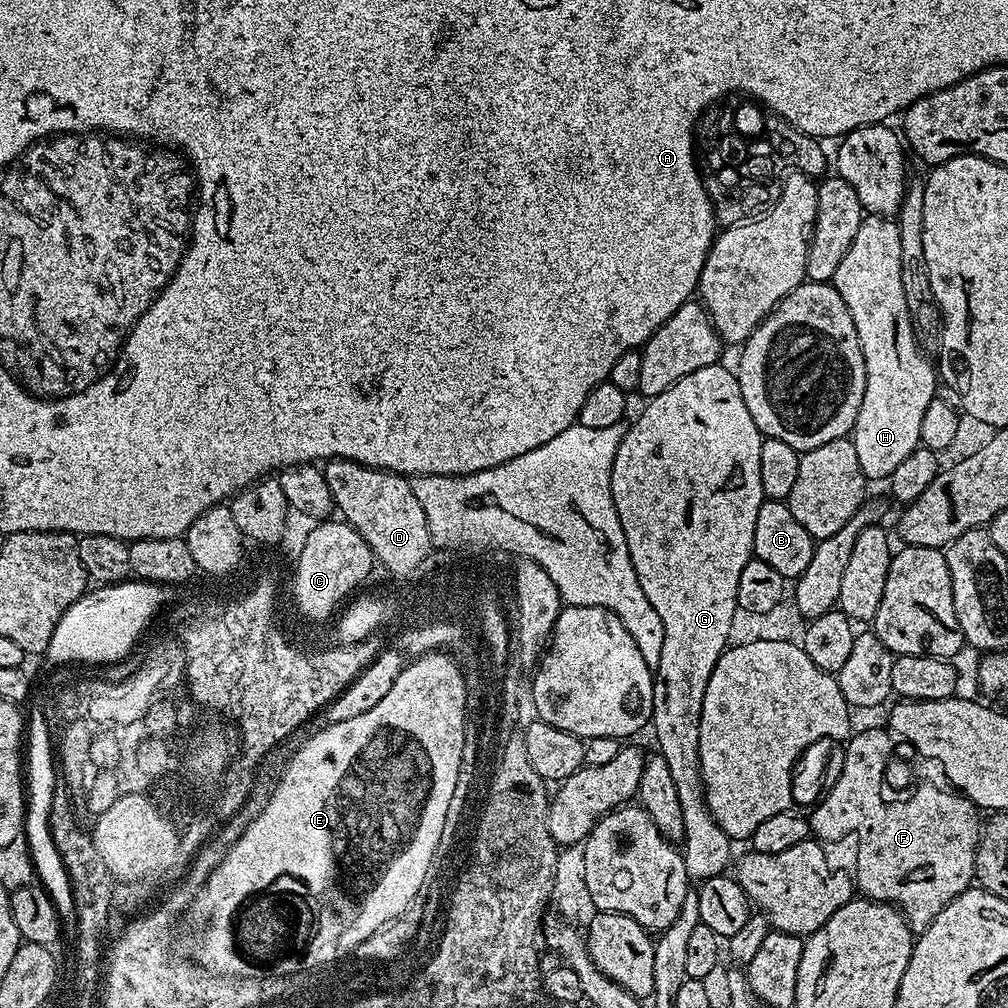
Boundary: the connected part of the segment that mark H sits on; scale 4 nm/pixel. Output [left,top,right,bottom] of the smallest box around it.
[830,215,938,481]

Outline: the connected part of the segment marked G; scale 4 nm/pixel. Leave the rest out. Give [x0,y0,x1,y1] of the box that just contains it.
[612,362,766,882]

